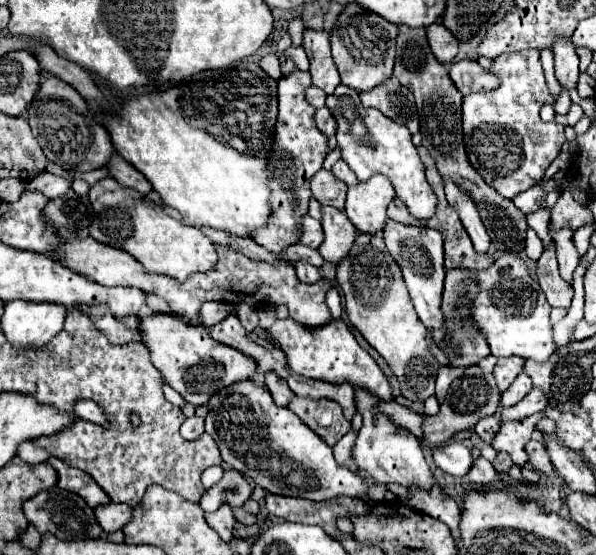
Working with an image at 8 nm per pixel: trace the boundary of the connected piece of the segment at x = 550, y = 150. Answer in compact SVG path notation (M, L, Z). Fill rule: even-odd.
M523 49L515 53L505 53L493 59L493 71L499 77L499 87L483 93L471 93L463 97L463 135L465 135L465 149L471 165L479 171L479 175L503 197L513 199L515 195L527 191L535 183L539 183L553 163L553 159L561 151L561 143L565 141L563 125L559 123L543 123L539 117L539 109L545 103L555 103L557 99L551 95L543 67L539 61L537 49Z

